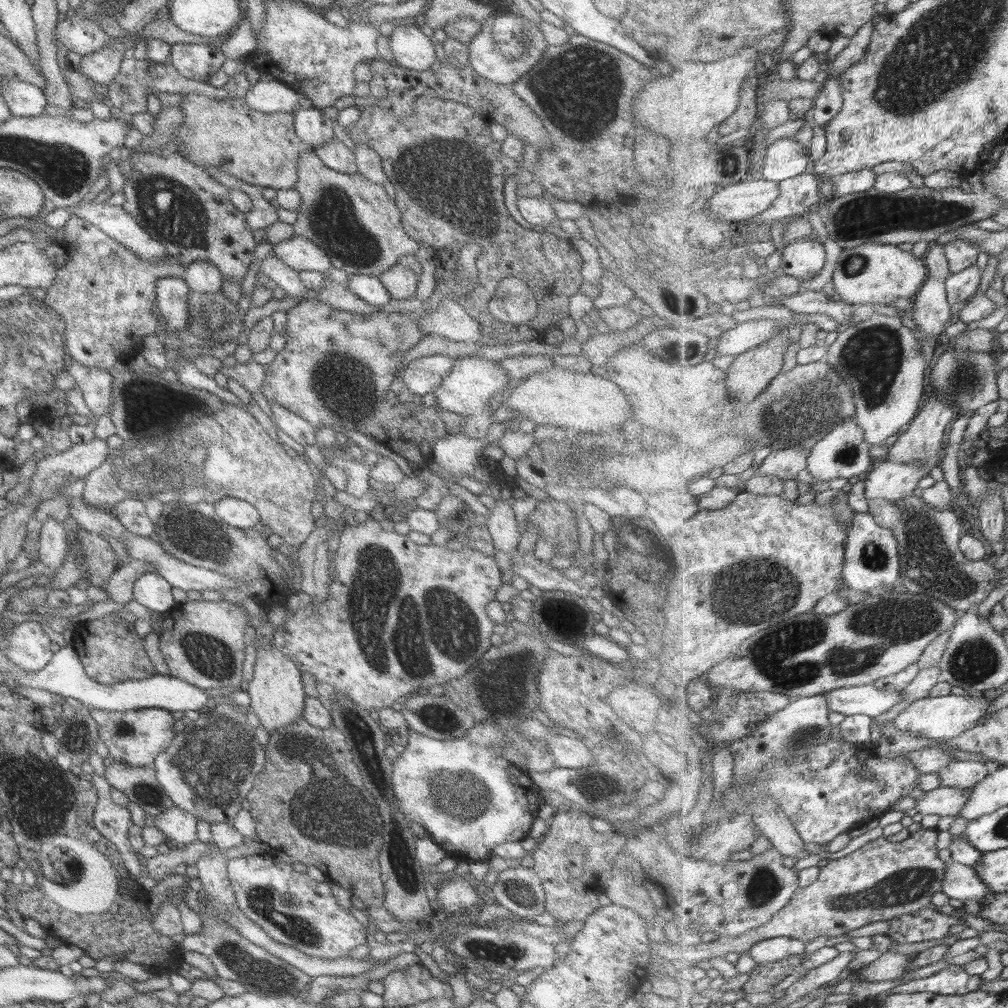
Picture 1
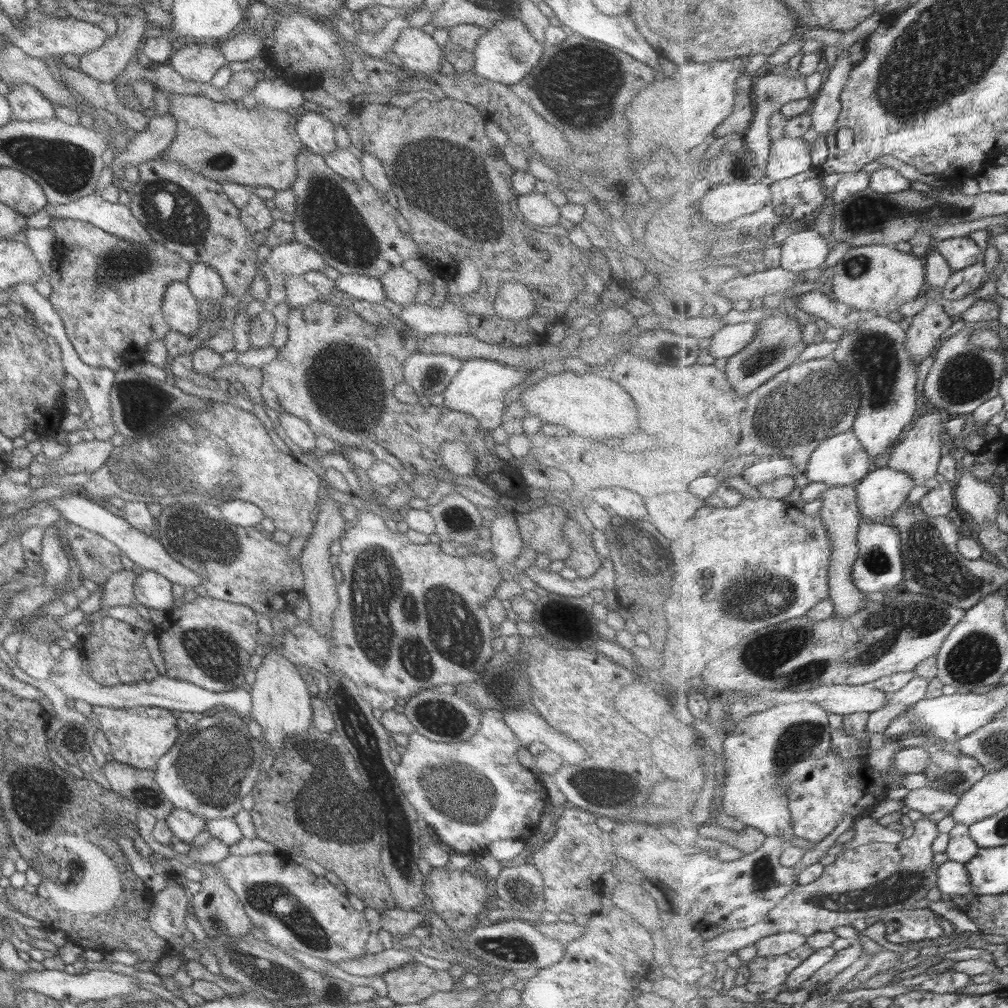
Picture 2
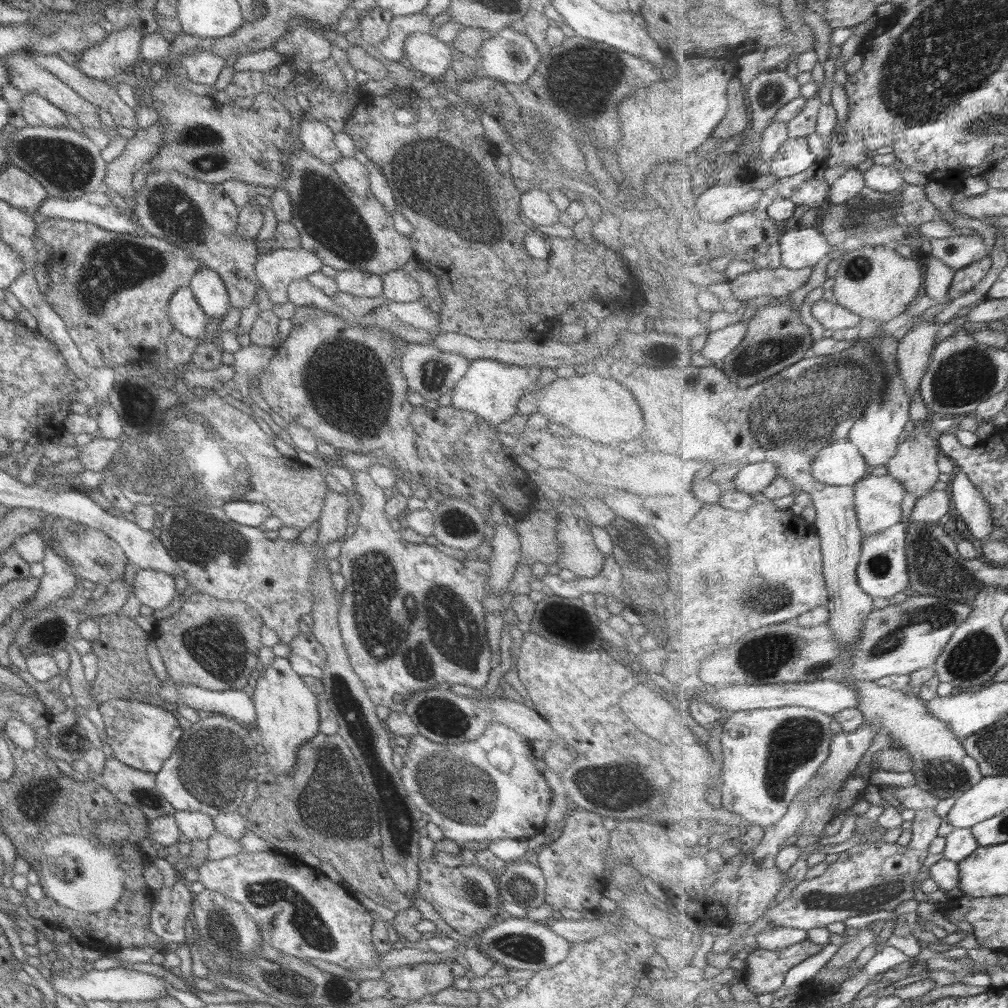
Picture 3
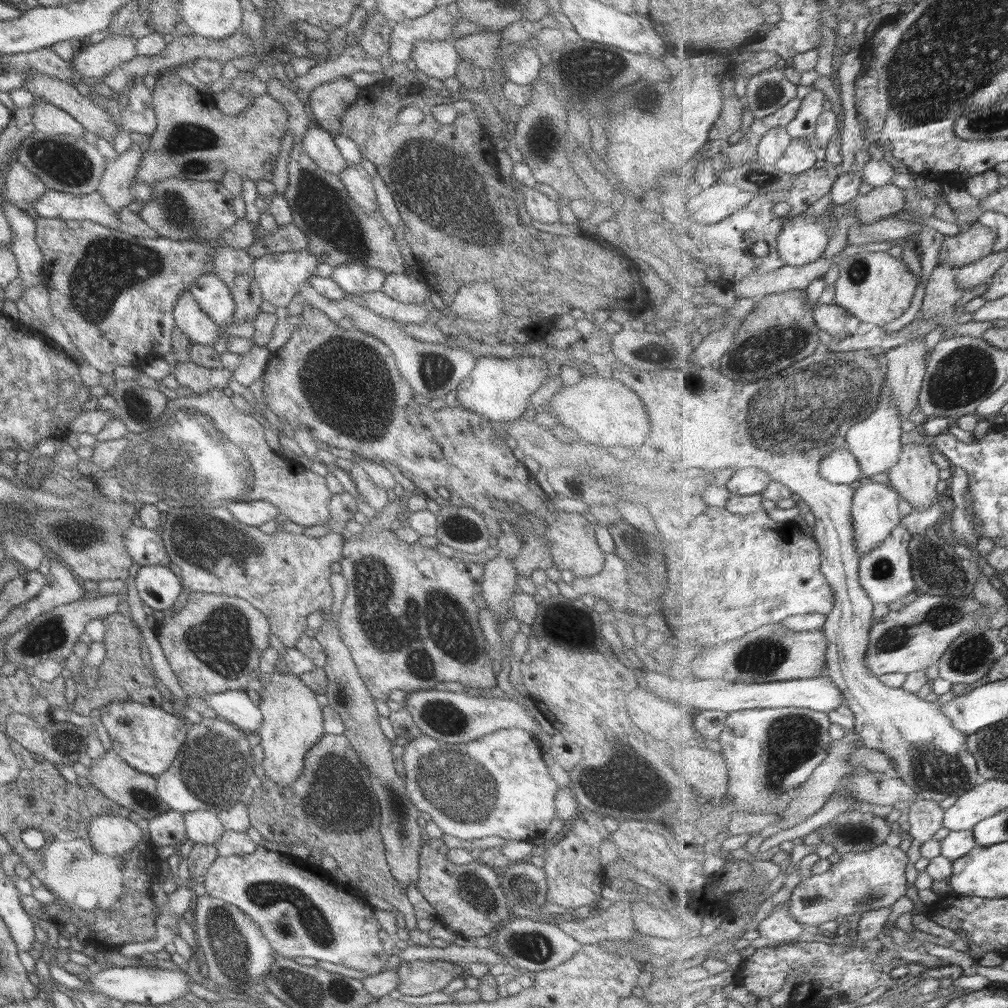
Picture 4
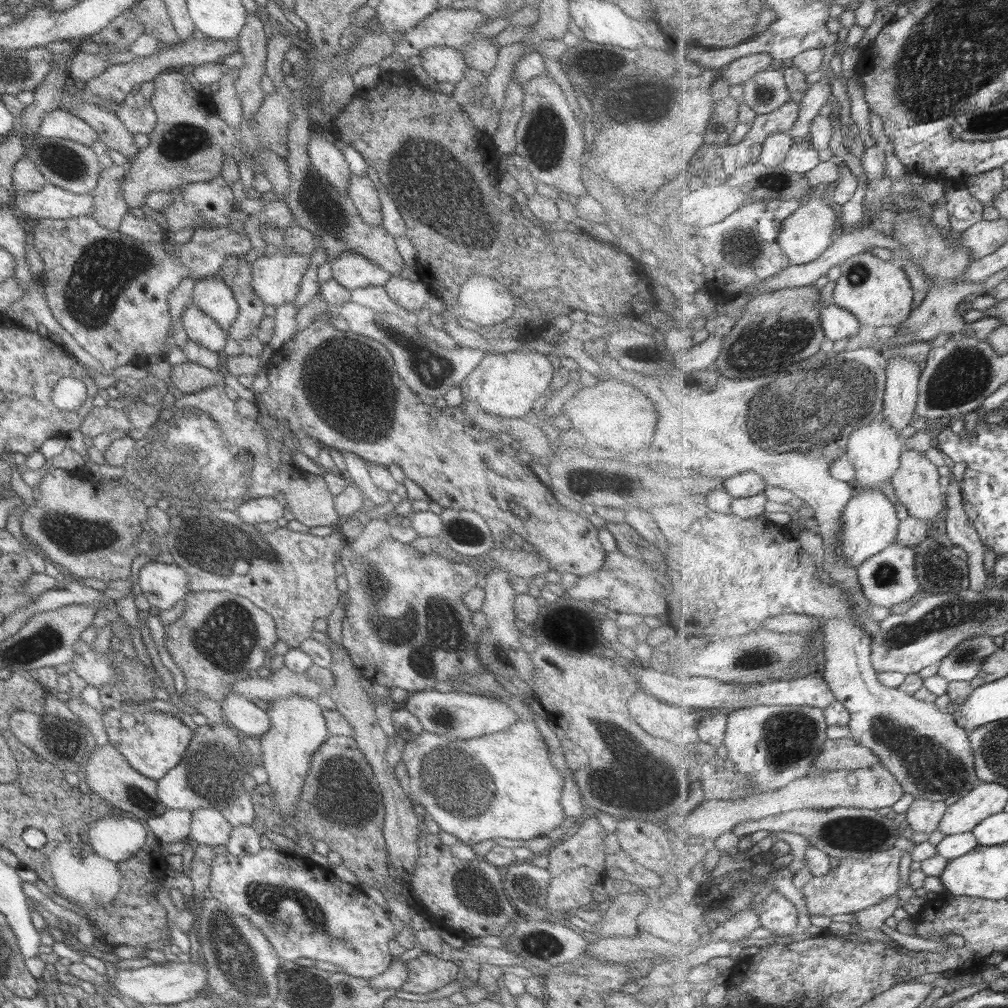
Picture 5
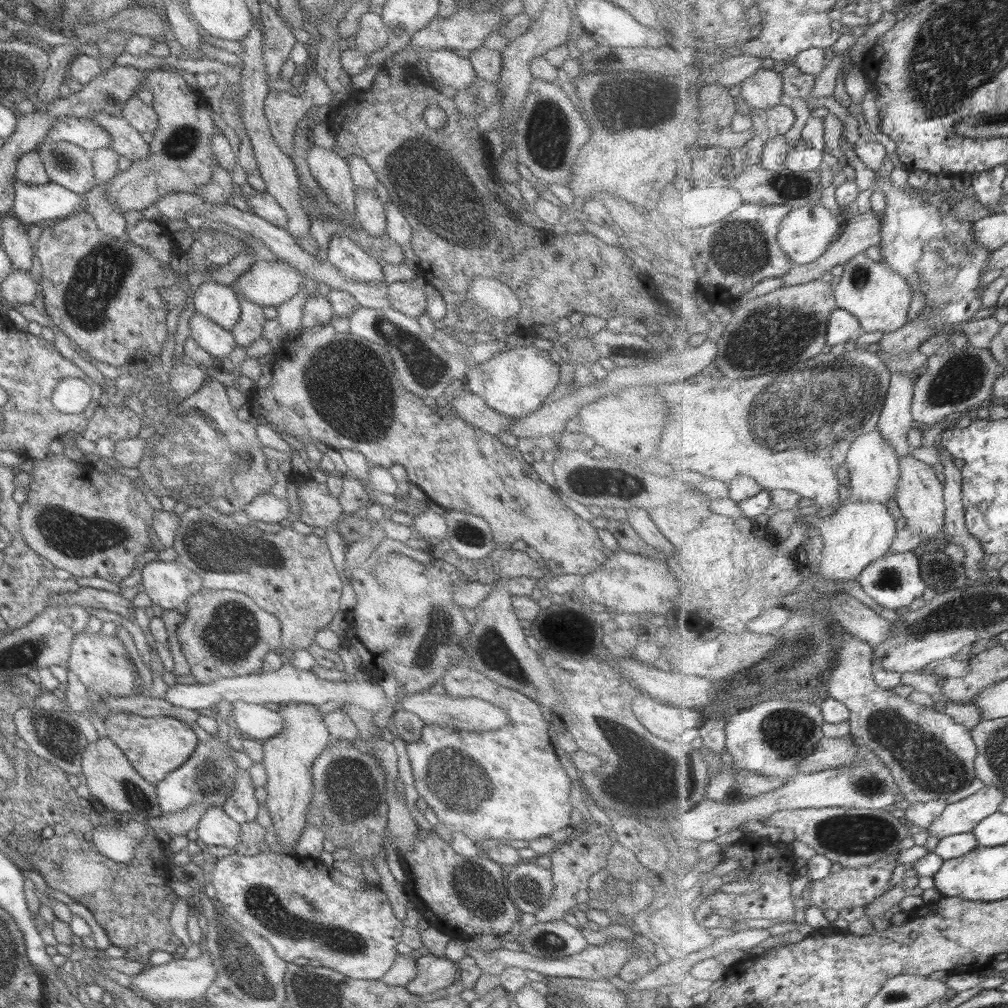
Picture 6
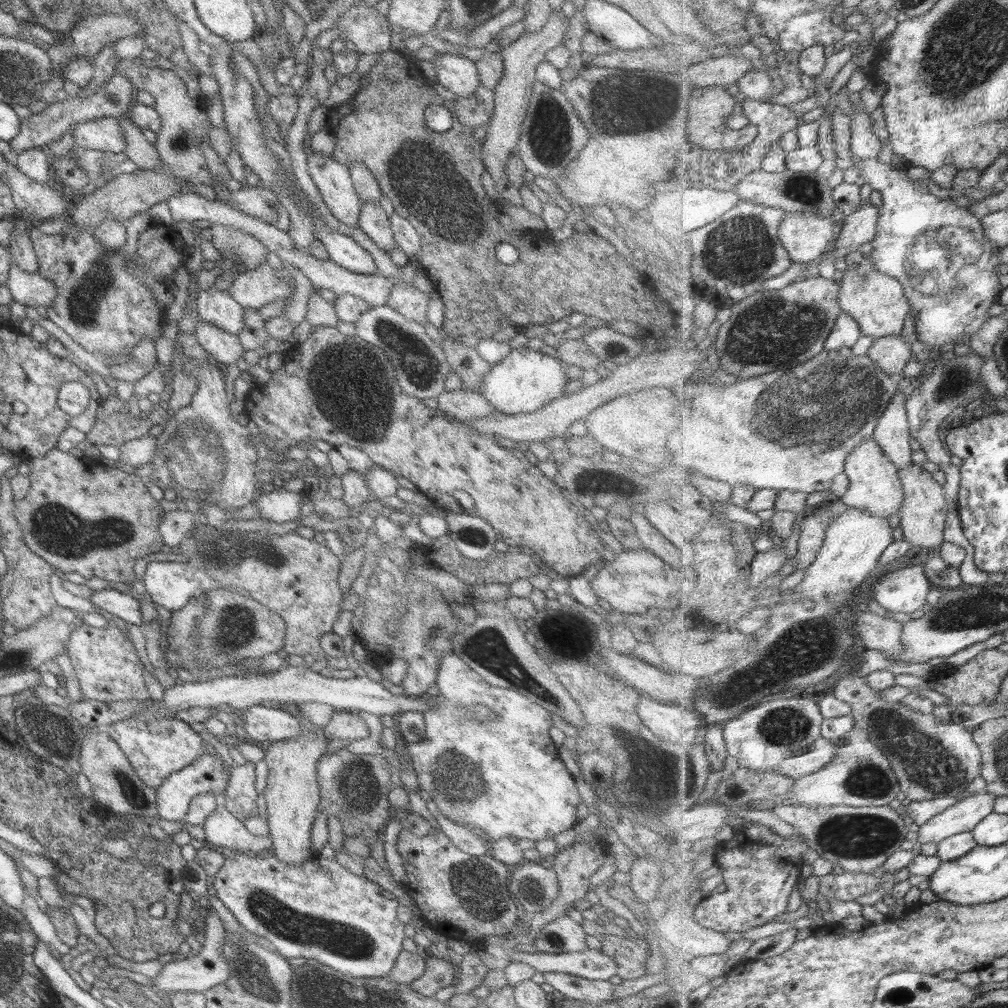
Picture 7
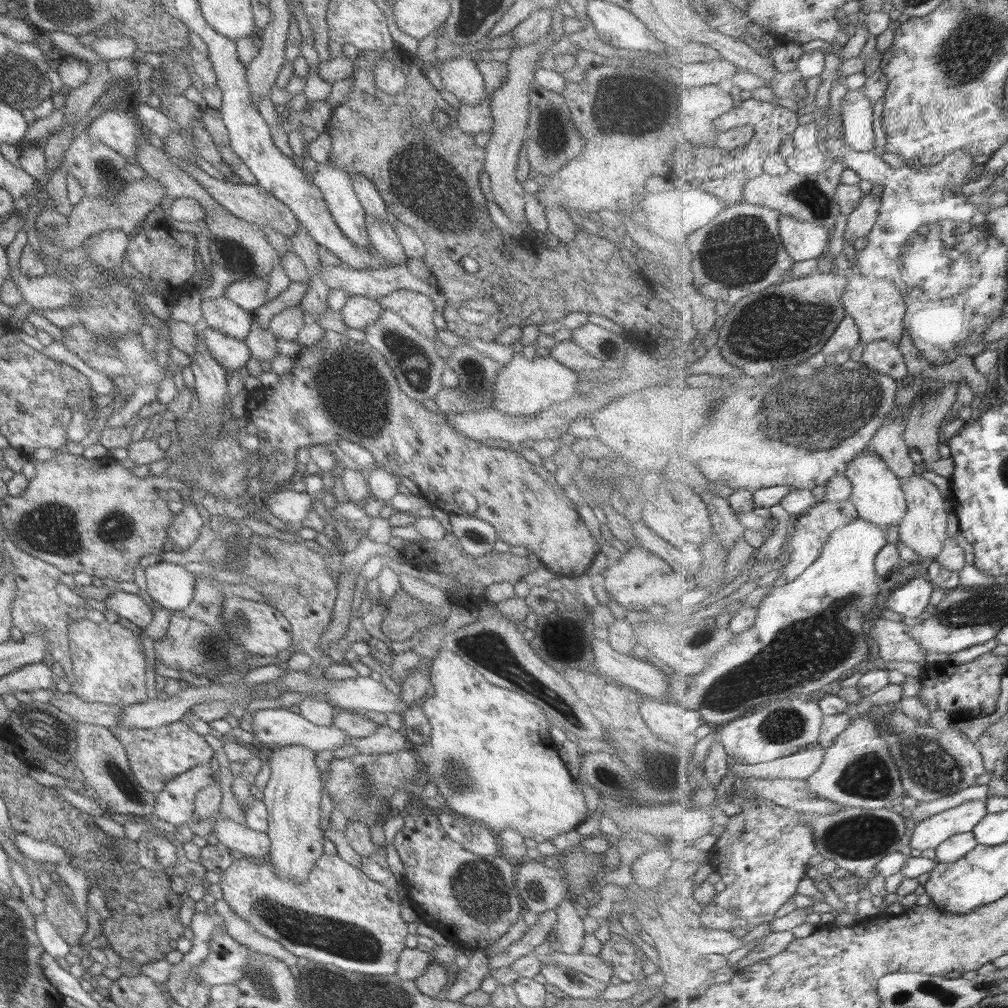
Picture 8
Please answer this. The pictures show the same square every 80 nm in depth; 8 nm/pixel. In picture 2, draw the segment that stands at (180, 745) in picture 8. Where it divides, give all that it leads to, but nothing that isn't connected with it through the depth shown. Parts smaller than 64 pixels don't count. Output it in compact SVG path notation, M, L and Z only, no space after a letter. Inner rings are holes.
M93 705L91 712L96 715L108 740L112 760L139 770L153 769L157 759L171 748L179 735L176 718L164 708L134 706L118 709Z

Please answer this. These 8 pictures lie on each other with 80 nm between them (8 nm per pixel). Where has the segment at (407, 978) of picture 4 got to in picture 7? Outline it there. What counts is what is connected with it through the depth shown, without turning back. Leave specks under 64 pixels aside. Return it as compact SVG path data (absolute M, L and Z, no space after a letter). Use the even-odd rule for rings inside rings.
M424 956L424 971L409 986L424 997L437 997L438 991L455 982L449 961Z

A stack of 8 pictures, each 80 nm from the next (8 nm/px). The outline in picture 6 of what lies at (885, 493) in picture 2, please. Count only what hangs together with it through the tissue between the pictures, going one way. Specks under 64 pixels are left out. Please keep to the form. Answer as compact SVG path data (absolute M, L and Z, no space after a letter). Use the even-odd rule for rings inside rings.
M850 500L843 503L832 515L819 517L818 515L807 516L807 522L817 528L822 537L822 554L818 563L818 574L820 578L838 581L858 581L860 574L876 560L883 558L893 546L897 538L897 519L891 515L889 508L880 502L861 502Z

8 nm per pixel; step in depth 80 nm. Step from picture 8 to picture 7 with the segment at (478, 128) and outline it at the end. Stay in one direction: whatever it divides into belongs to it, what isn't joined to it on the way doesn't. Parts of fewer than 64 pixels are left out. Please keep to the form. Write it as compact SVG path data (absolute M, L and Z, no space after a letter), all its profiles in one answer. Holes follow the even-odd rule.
M479 85L478 89L467 98L457 98L453 101L452 113L459 124L467 128L479 128L490 119L493 103L491 88Z

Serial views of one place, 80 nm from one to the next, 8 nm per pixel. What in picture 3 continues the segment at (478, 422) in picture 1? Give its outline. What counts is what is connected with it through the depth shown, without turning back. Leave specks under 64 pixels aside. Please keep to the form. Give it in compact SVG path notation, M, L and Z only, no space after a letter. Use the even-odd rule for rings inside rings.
M479 359L469 362L465 375L449 390L451 408L475 414L494 427L501 422L516 420L515 405L538 380L538 366L507 366L493 360Z

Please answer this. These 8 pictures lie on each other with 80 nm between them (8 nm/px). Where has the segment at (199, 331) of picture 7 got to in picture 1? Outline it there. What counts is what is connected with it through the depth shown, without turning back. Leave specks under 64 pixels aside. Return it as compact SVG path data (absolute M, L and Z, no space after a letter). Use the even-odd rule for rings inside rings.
M168 276L156 280L155 306L165 322L167 332L183 331L187 327L188 286L183 279Z

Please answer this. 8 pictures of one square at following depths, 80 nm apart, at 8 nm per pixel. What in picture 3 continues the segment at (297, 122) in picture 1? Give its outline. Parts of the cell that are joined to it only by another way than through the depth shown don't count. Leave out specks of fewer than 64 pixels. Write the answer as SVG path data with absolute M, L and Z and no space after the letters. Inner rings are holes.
M303 114L298 127L298 140L303 152L309 153L313 158L319 158L327 166L332 166L340 159L340 152L333 143L333 132L326 124Z

